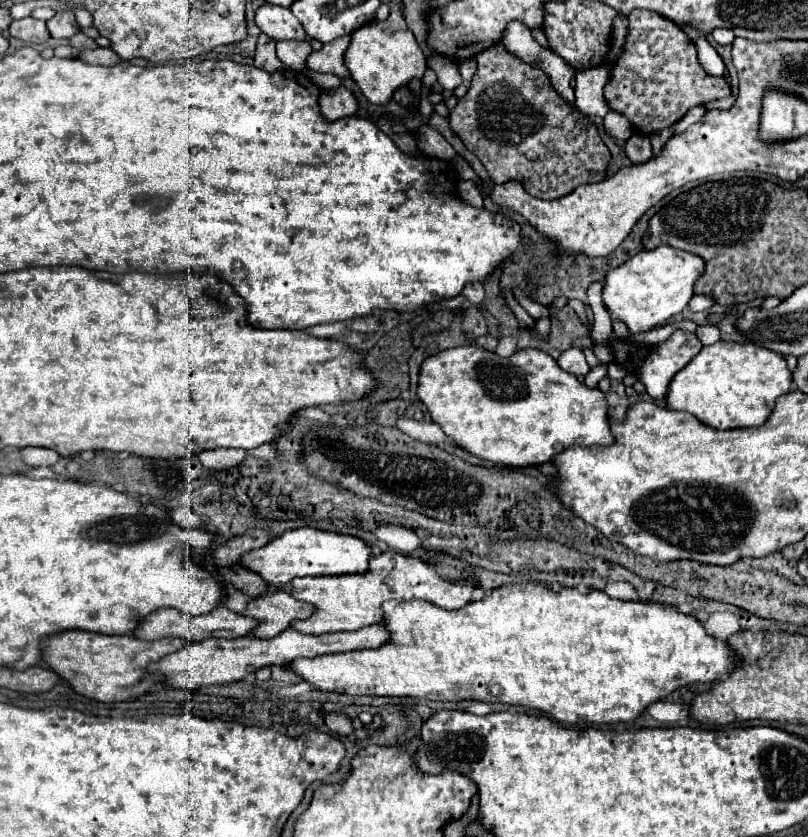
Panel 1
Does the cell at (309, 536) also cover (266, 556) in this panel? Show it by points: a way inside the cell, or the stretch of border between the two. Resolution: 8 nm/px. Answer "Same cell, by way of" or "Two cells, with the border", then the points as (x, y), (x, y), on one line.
Same cell, by way of (308, 533)

